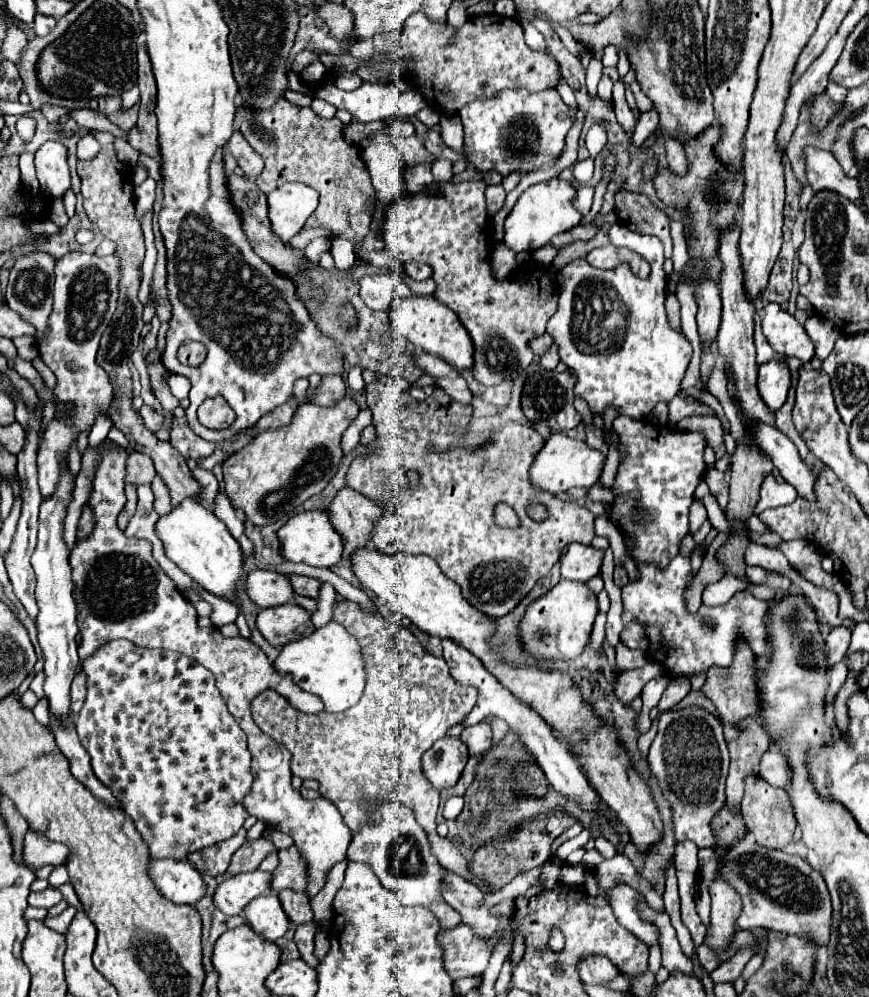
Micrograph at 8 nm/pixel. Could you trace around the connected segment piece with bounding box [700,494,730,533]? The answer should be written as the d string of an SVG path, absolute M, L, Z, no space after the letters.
M708 494L700 500L707 510L708 519L712 526L720 532L729 532L730 524L728 524L724 511L720 508L716 499Z

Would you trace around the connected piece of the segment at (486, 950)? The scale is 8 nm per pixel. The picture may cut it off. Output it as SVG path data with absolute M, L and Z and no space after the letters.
M468 924L452 930L440 930L440 948L444 948L444 968L452 980L480 976L492 958L492 950L500 942L502 932L494 932L488 940L476 936Z

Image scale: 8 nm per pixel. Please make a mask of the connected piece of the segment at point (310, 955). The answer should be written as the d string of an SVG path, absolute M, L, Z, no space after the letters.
M308 922L308 924L302 924L300 928L296 928L296 934L294 934L294 940L296 940L296 946L300 950L300 958L312 966L312 968L318 968L320 960L314 956L314 948L312 948L312 940L314 940L314 922Z

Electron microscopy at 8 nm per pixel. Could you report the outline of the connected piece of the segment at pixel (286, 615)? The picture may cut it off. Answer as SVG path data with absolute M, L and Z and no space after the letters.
M290 602L284 606L260 610L256 618L256 628L274 648L286 646L288 642L306 638L314 632L310 614L304 608Z

